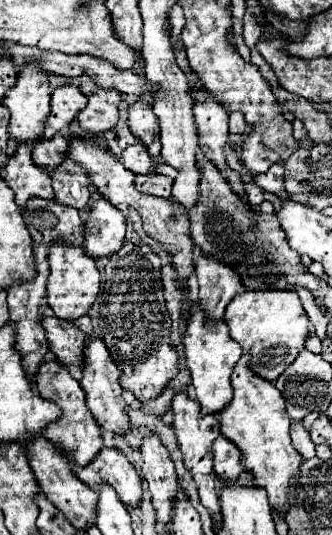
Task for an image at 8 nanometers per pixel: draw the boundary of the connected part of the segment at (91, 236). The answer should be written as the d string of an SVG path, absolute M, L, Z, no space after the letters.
M106 197L92 203L84 223L84 251L92 257L116 253L126 235L126 217Z

